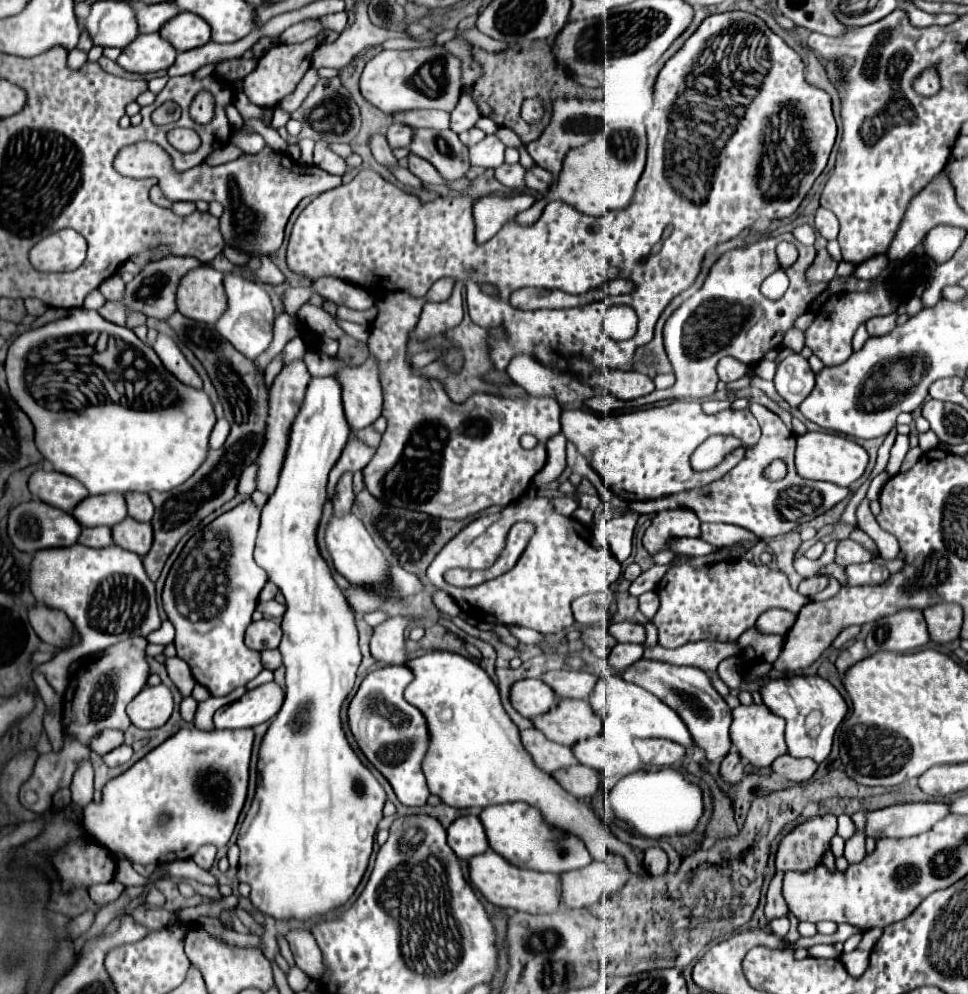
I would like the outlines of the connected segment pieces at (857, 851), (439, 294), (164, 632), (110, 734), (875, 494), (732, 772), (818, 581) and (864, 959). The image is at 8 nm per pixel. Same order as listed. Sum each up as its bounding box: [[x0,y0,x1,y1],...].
[[845,834,865,864],[363,278,561,520],[147,620,175,646],[91,730,125,756],[867,470,891,502],[721,748,745,782],[801,576,829,596],[841,952,869,978]]

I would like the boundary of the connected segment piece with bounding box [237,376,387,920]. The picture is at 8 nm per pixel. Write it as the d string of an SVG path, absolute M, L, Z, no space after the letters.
M313 376L307 392L305 392L305 400L301 404L299 414L293 420L291 432L289 432L289 446L287 446L287 454L283 460L283 468L279 474L279 484L277 490L271 494L271 498L267 500L267 504L263 506L263 514L261 514L261 528L259 528L259 538L257 538L257 546L255 546L255 562L259 566L263 566L269 574L269 580L273 584L277 584L277 588L283 592L285 600L287 600L287 612L283 616L283 640L281 640L281 654L283 654L283 664L287 668L287 688L285 688L285 702L281 706L281 710L277 712L277 716L273 718L263 744L261 744L261 752L259 752L259 788L253 800L251 810L245 816L245 822L241 824L239 830L239 838L237 838L237 846L241 850L241 858L239 858L239 882L247 882L251 884L251 902L253 906L263 912L263 914L271 914L275 918L311 918L317 914L325 914L341 904L345 904L355 888L359 886L365 870L367 870L367 862L373 850L373 840L375 840L375 830L379 820L383 818L381 810L387 802L387 794L381 788L381 784L375 780L375 776L371 774L371 770L359 760L357 752L351 748L347 734L343 730L343 722L341 722L341 706L347 700L349 692L355 686L355 678L357 678L357 668L361 662L361 652L359 652L359 644L357 644L357 628L355 628L355 618L351 614L351 608L347 606L347 600L343 596L343 592L339 590L339 586L335 584L329 566L325 564L325 560L319 554L317 542L315 542L315 532L317 532L317 524L321 520L321 510L323 504L327 500L327 476L331 472L331 468L335 466L335 462L339 460L345 442L349 436L349 424L345 420L345 412L343 412L343 400L341 400L341 382L335 376Z

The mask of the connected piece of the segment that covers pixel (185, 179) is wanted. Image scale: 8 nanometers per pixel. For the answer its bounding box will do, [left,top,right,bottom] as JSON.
[115,142,341,254]

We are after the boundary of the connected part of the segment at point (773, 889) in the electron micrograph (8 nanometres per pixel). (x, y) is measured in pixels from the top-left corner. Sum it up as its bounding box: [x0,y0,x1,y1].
[765,872,789,922]

